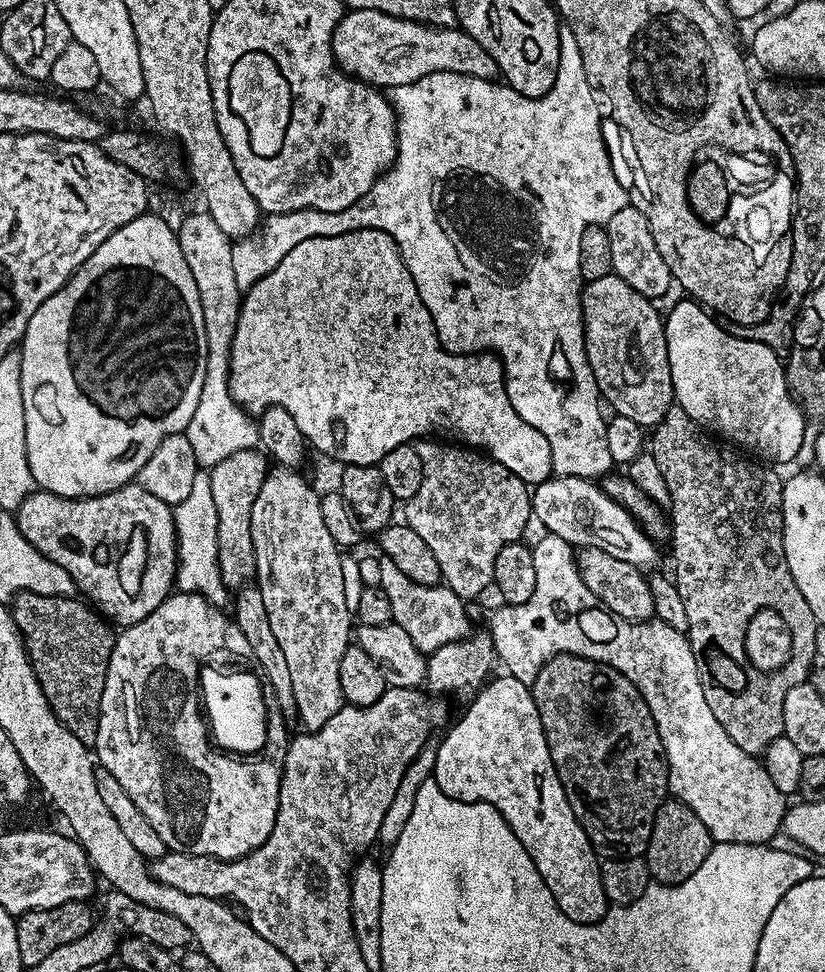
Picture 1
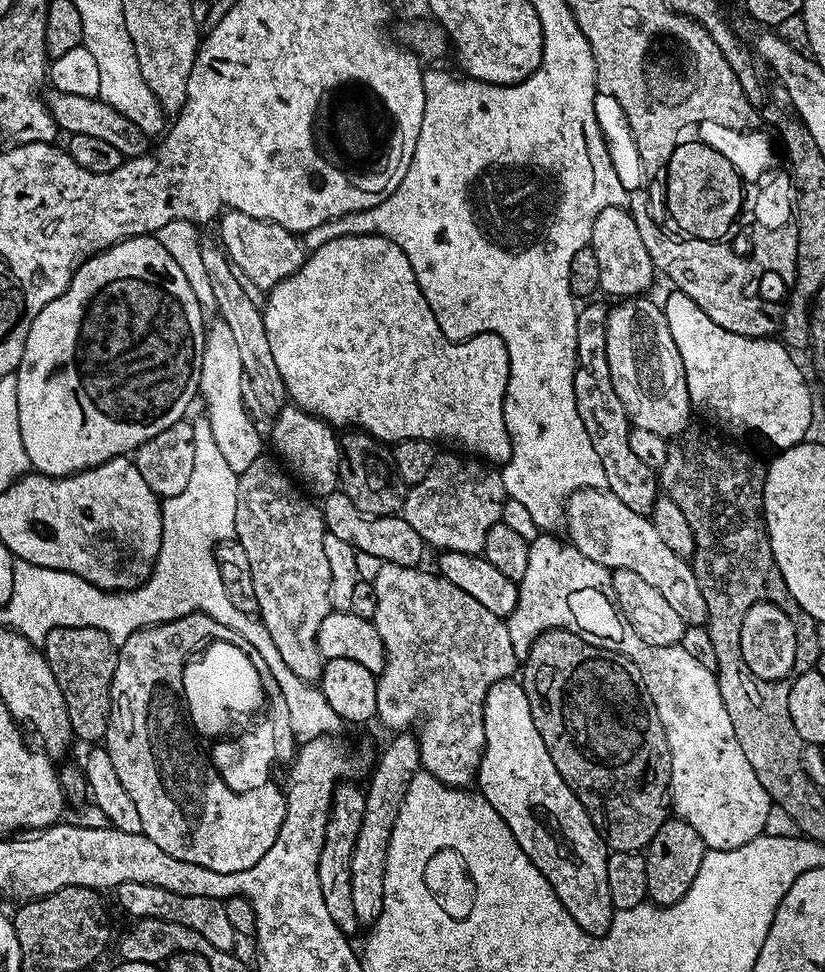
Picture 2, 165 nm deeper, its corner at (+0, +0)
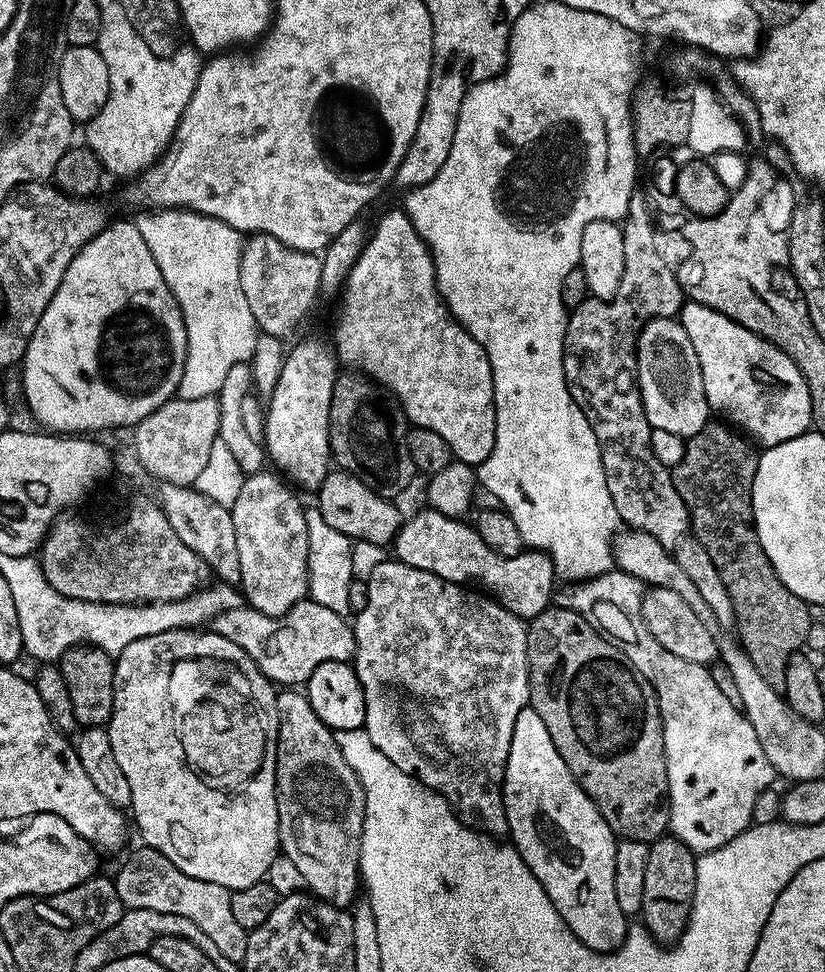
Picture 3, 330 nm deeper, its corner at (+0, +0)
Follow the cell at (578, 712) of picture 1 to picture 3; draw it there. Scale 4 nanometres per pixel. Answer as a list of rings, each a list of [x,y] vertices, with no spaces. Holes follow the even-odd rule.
[[[550,606],[542,614],[538,614],[533,620],[527,621],[528,630],[528,698],[530,706],[538,714],[538,718],[542,718],[542,722],[546,722],[546,730],[550,730],[550,738],[554,741],[554,746],[558,750],[558,754],[562,754],[562,762],[566,762],[566,766],[572,772],[572,776],[576,779],[576,783],[582,786],[582,790],[586,790],[586,794],[594,802],[594,806],[598,806],[598,810],[602,814],[602,818],[606,818],[606,822],[610,826],[610,830],[618,838],[625,840],[643,840],[651,842],[659,840],[661,836],[669,831],[668,827],[668,771],[666,770],[666,754],[664,753],[664,727],[660,721],[660,707],[656,701],[656,691],[652,689],[652,683],[644,679],[635,668],[629,664],[625,656],[615,648],[610,642],[606,642],[606,638],[602,638],[598,634],[598,630],[594,630],[594,626],[590,626],[590,622],[586,622],[586,618],[582,618],[582,614],[578,614],[573,608],[561,608],[559,606]]]

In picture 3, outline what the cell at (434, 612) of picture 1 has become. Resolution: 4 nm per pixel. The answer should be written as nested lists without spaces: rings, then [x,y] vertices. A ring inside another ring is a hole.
[[[385,558],[382,566],[374,570],[372,577],[366,581],[368,601],[361,612],[355,613],[354,631],[356,633],[356,654],[354,667],[358,674],[358,682],[362,682],[362,690],[366,698],[366,718],[363,731],[370,734],[370,742],[398,766],[398,770],[414,777],[427,788],[433,788],[439,796],[444,797],[452,806],[452,811],[460,821],[475,832],[482,832],[493,838],[508,836],[508,823],[504,809],[504,771],[510,754],[510,742],[514,734],[514,722],[521,710],[529,707],[528,698],[528,630],[525,621],[519,616],[493,600],[491,595],[471,587],[455,584],[449,580],[438,578],[438,574],[418,570],[414,566],[406,566],[398,559]]]

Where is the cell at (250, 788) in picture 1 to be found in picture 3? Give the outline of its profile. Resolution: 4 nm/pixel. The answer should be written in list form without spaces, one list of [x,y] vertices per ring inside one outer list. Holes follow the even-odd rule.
[[[175,628],[162,634],[138,638],[138,642],[130,642],[130,646],[126,646],[126,650],[115,657],[114,663],[114,706],[106,731],[110,738],[110,750],[114,750],[114,758],[122,774],[126,774],[126,782],[130,782],[130,816],[135,831],[137,828],[144,839],[141,841],[170,858],[170,862],[174,862],[182,874],[190,874],[190,878],[198,878],[202,882],[214,882],[231,893],[261,883],[267,877],[264,875],[271,870],[276,856],[278,860],[281,855],[276,797],[276,747],[280,737],[282,710],[276,704],[277,689],[260,688],[274,686],[272,681],[265,678],[254,658],[250,658],[250,654],[246,654],[238,642],[226,642],[222,634],[211,630],[206,630],[206,638],[200,640],[198,630],[191,628]],[[214,650],[216,656],[234,658],[242,666],[240,690],[228,690],[226,684],[210,680],[210,672],[204,666],[192,662],[192,656],[208,652],[214,654]],[[184,656],[190,656],[190,662],[182,662],[180,666],[180,658]],[[172,662],[174,680],[170,682],[218,682],[218,688],[196,690],[194,686],[192,692],[188,690],[188,696],[168,694],[172,686],[164,682],[170,678]],[[244,696],[250,696],[250,700]]]

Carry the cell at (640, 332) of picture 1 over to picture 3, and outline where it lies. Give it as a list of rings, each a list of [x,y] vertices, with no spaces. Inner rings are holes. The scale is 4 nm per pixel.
[[[658,316],[655,320],[649,320],[640,331],[640,336],[636,340],[636,385],[640,387],[642,406],[651,428],[670,430],[670,434],[687,438],[708,427],[710,409],[706,398],[706,386],[702,382],[702,366],[679,319]]]

